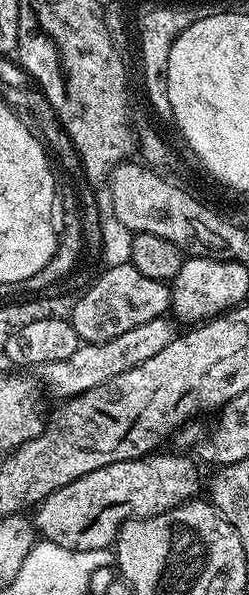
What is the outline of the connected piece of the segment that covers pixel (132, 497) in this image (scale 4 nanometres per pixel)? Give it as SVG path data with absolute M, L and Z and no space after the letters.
M159 453L138 457L132 461L109 463L109 467L89 471L89 475L81 475L81 479L53 491L53 495L39 502L34 510L34 528L42 540L51 541L59 547L73 551L97 551L114 546L120 525L136 517L155 517L175 508L176 505L182 505L184 501L192 500L198 494L195 492L201 489L201 477L199 481L199 473L195 470L196 462L192 461L186 461L183 457L173 457L169 453Z

